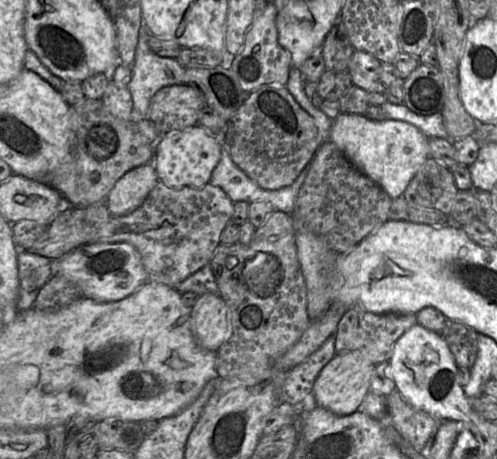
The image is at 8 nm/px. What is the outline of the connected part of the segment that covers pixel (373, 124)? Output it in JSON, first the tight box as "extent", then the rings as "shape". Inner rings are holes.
{"extent":[329,112,430,199],"shape":[[[342,112],[333,120],[329,140],[392,199],[403,196],[411,180],[430,158],[427,136],[416,126],[399,120],[374,121],[365,115]]]}

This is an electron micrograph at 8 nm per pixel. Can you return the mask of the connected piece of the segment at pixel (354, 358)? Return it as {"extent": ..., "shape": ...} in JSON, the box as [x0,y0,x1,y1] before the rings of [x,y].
{"extent":[313,351,374,416],"shape":[[[341,351],[324,366],[313,386],[317,405],[340,416],[360,410],[361,403],[371,390],[374,364],[359,351]]]}

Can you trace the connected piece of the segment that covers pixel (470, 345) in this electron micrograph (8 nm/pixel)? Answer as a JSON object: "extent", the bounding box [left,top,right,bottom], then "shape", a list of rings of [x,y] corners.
{"extent":[441,319,478,368],"shape":[[[447,319],[441,336],[454,356],[458,368],[473,366],[478,352],[477,334],[470,326]]]}

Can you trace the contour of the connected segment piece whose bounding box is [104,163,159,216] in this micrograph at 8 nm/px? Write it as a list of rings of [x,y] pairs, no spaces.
[[[153,163],[135,167],[116,182],[104,204],[112,216],[130,214],[141,206],[158,181]]]

